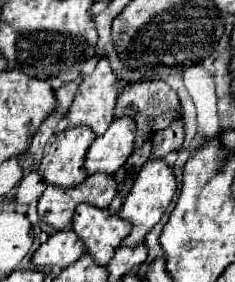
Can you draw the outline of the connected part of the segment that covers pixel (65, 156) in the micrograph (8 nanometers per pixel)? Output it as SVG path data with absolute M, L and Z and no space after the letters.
M70 126L54 136L44 150L42 162L38 164L42 180L60 188L78 186L86 178L82 162L94 138L96 136L86 126Z

